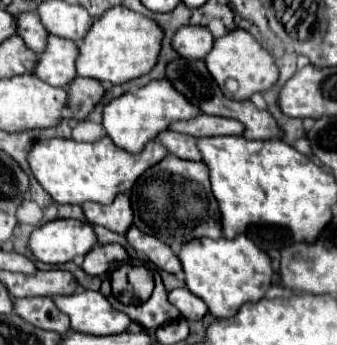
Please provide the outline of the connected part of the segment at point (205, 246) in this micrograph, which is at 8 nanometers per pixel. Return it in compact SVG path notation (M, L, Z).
M244 234L228 240L200 238L180 246L178 252L186 288L206 302L210 314L216 318L230 318L246 302L258 302L272 284L272 264L270 258Z

